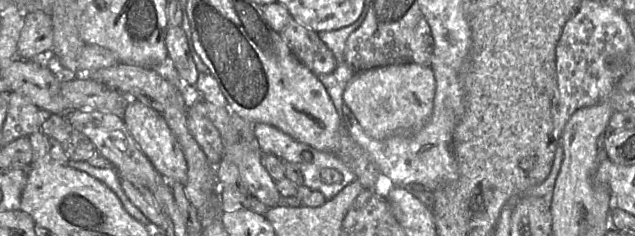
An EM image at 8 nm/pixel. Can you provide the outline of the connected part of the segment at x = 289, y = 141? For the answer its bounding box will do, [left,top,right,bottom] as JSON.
[254,122,356,200]

